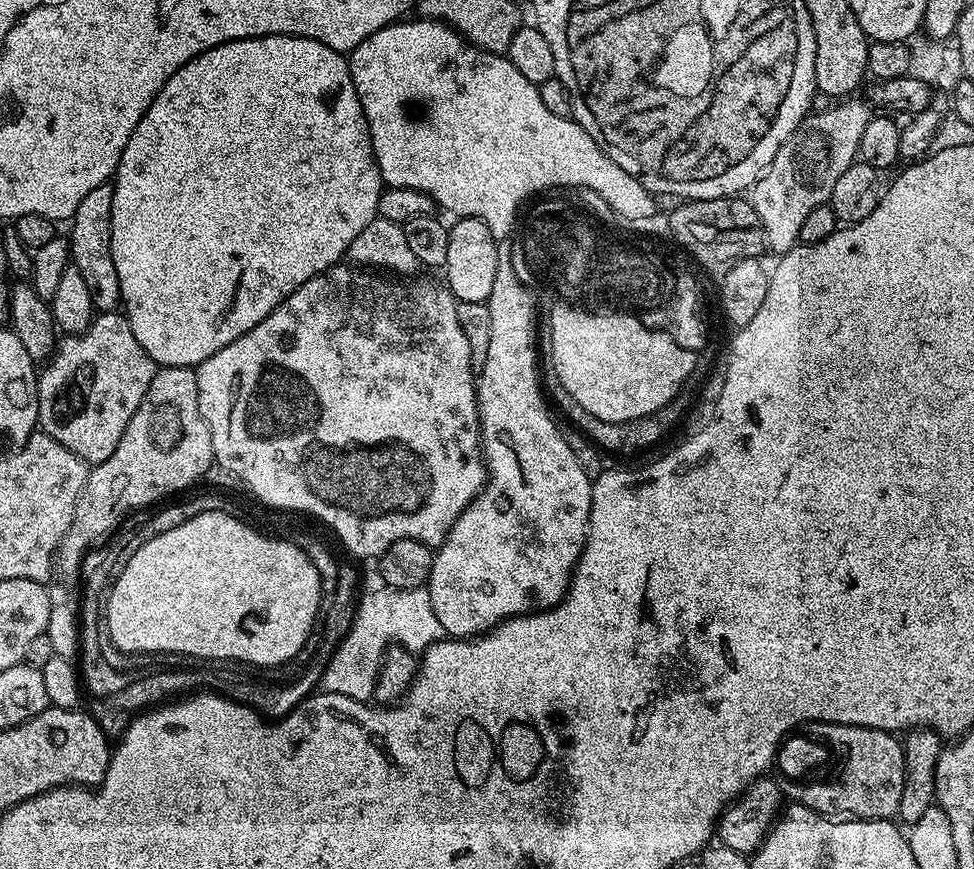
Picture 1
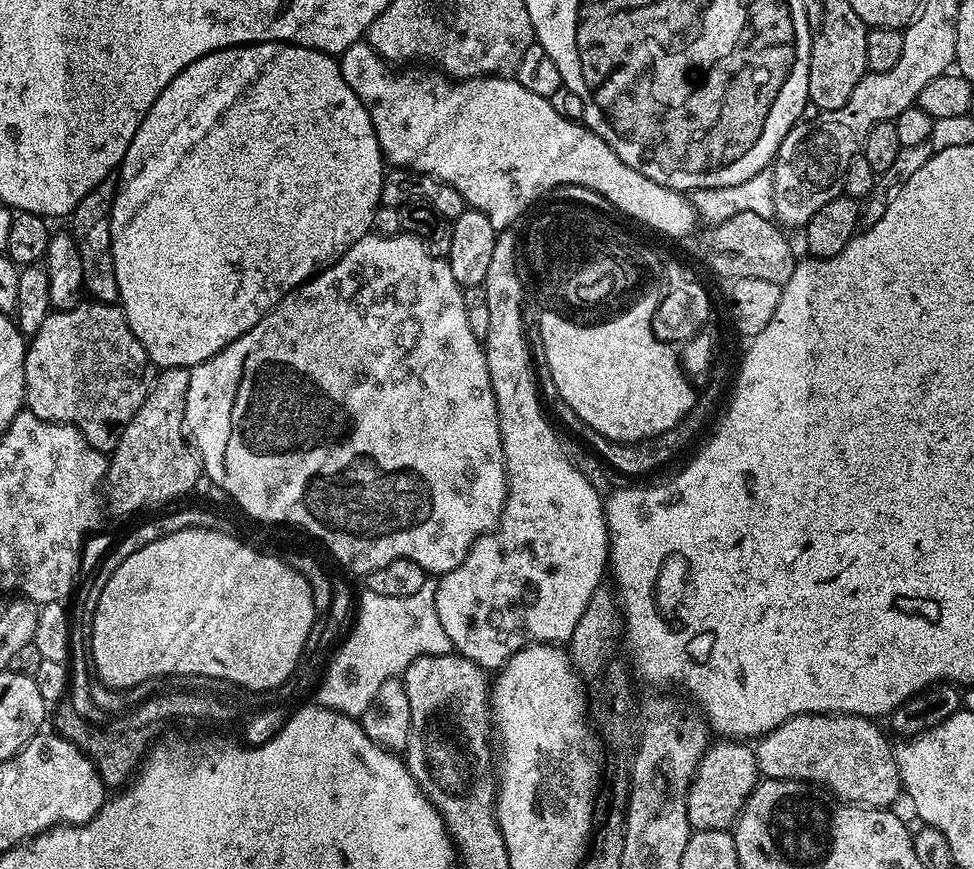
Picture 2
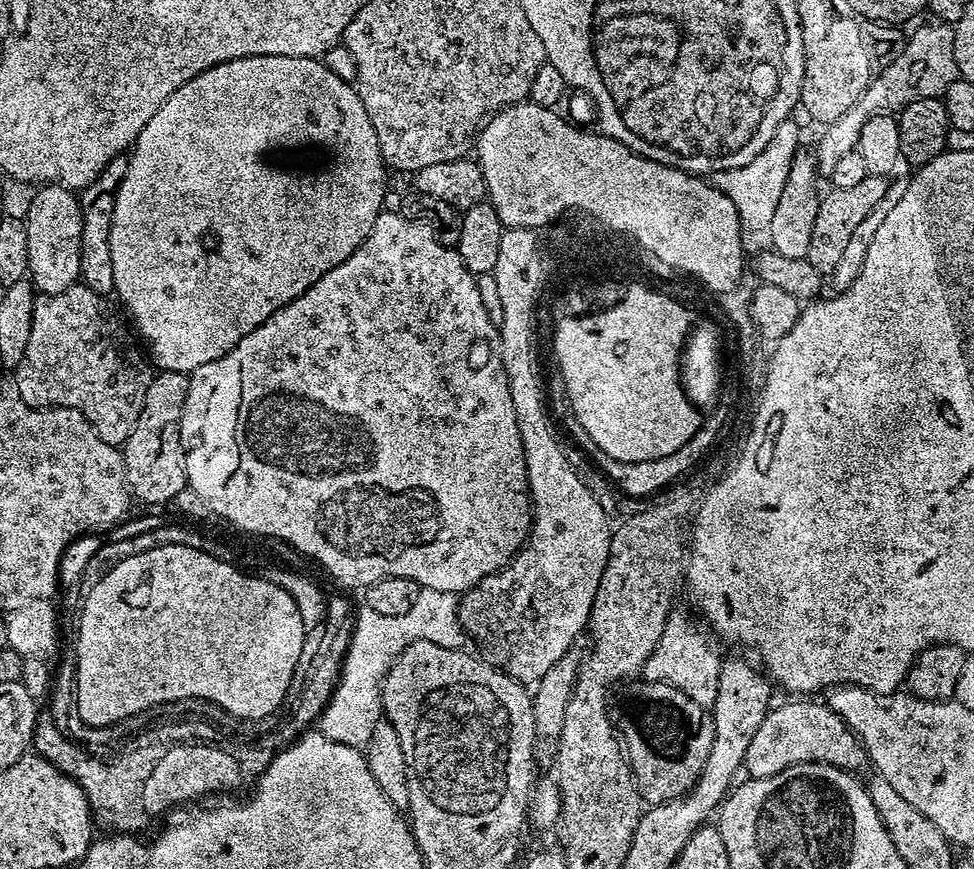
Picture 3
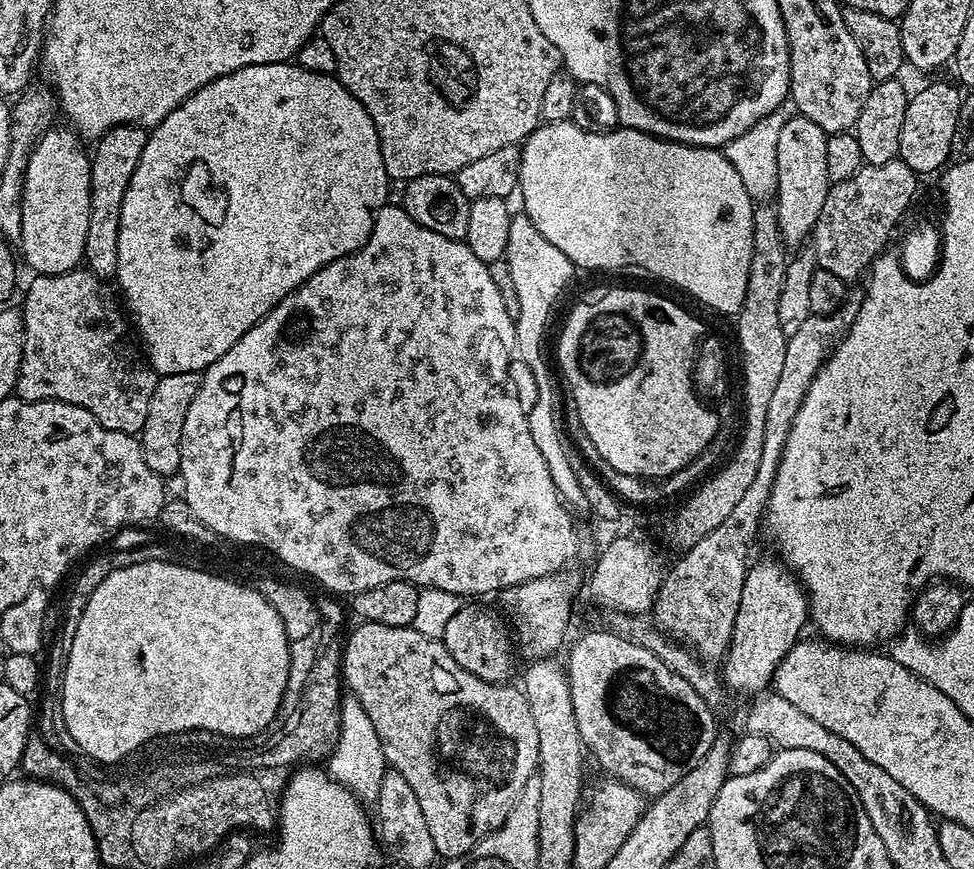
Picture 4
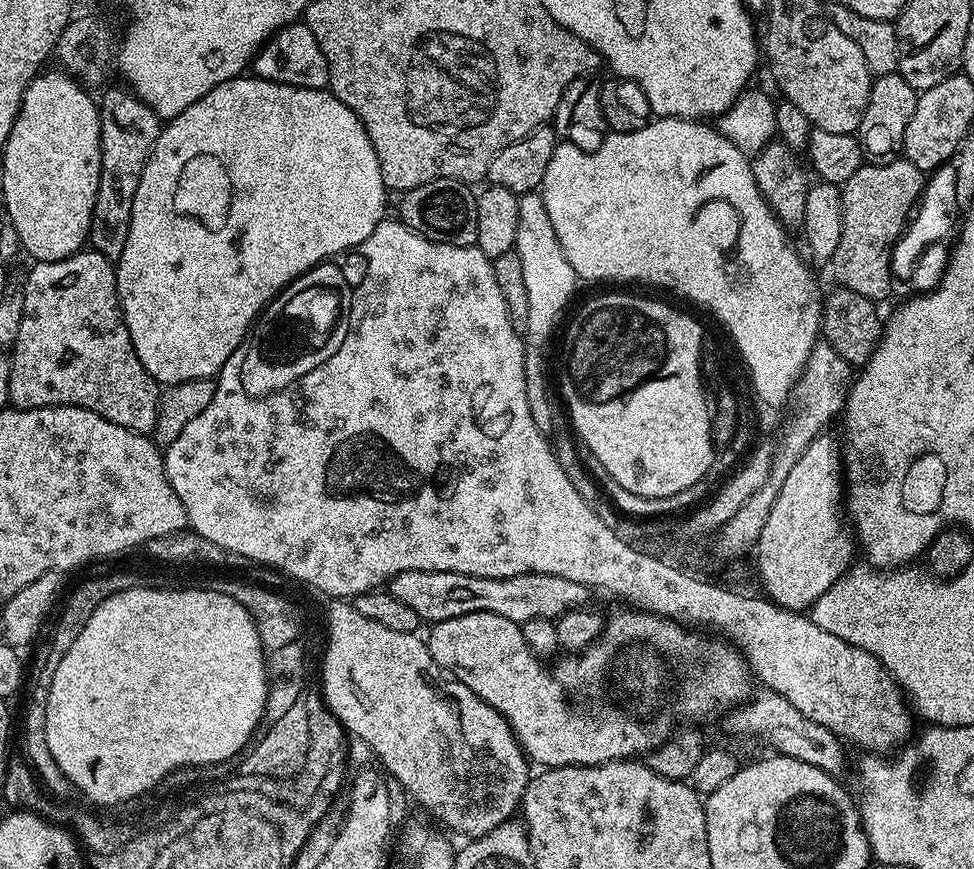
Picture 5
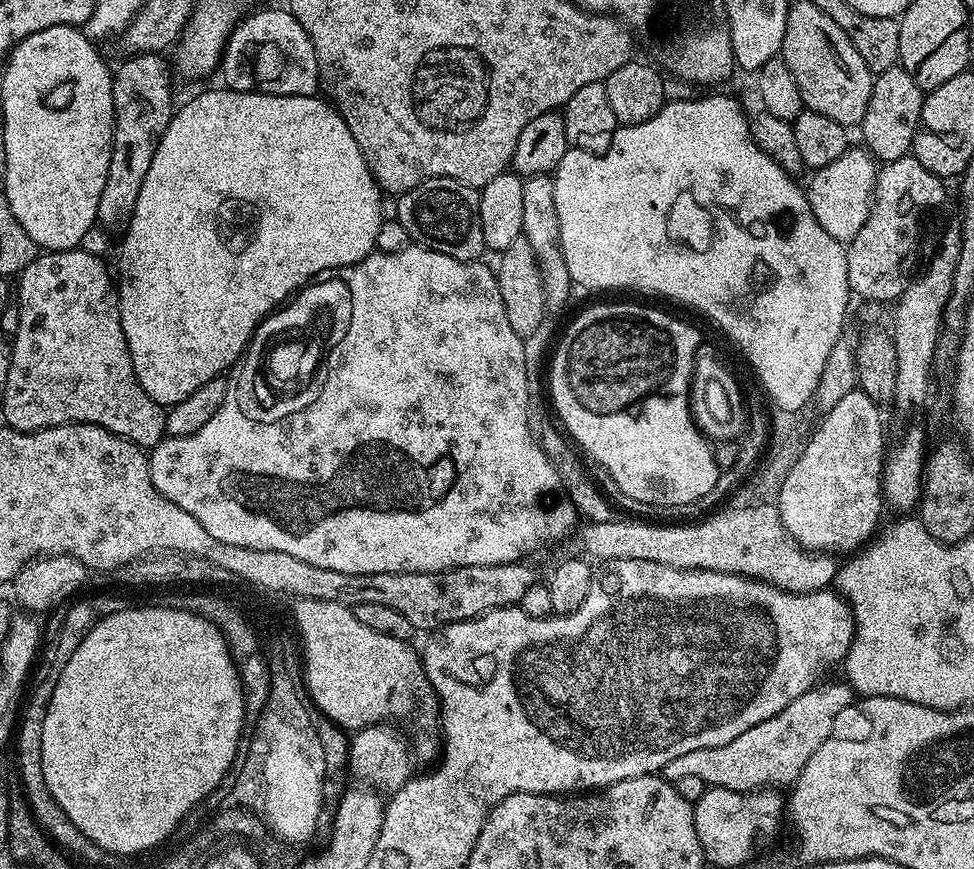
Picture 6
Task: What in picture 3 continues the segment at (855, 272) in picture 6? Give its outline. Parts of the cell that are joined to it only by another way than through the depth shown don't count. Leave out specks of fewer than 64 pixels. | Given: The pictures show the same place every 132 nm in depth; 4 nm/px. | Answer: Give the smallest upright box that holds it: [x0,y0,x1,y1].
[807,175,890,274]

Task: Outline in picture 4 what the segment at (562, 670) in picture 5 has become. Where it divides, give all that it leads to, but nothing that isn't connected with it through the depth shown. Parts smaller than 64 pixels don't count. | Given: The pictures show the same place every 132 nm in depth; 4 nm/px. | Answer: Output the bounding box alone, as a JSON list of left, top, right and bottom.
[442,607,514,684]

